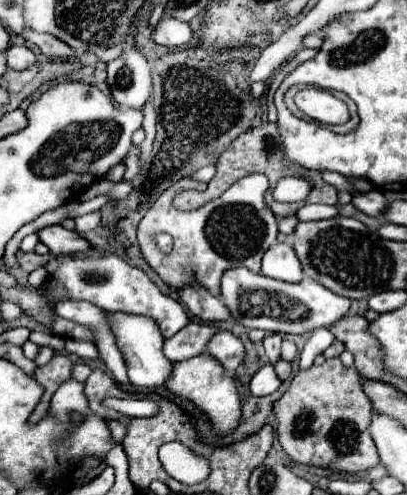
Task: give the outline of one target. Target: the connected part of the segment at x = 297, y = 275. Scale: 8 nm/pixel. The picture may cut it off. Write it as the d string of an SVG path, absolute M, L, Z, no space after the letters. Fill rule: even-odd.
M291 241L277 243L263 255L261 275L281 279L285 283L299 283L303 279L299 259L291 247Z

